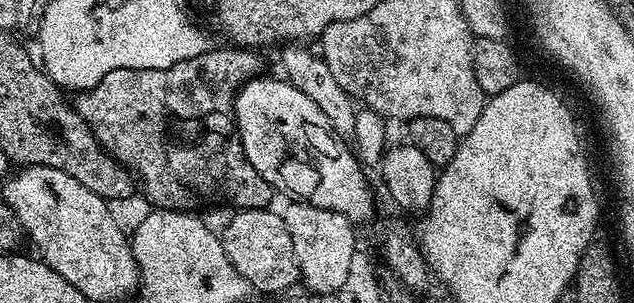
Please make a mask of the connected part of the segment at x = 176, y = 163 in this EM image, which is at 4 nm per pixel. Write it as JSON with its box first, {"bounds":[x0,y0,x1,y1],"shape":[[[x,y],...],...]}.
{"bounds":[73,45,273,209],"shape":[[[226,45],[221,51],[212,49],[201,53],[197,57],[189,57],[189,61],[181,61],[177,65],[169,65],[169,69],[113,69],[109,73],[105,73],[105,77],[101,77],[101,81],[97,81],[97,85],[93,85],[93,89],[78,92],[77,98],[74,100],[73,106],[76,113],[87,122],[89,128],[95,135],[99,146],[109,155],[115,156],[127,169],[133,172],[140,180],[144,179],[141,187],[147,190],[147,195],[156,203],[156,208],[163,209],[168,204],[175,205],[182,191],[196,191],[199,195],[212,195],[215,199],[224,199],[227,203],[232,203],[232,208],[246,209],[249,207],[270,208],[271,195],[273,188],[270,187],[265,180],[257,173],[257,169],[253,169],[253,165],[249,165],[249,161],[243,152],[243,146],[239,144],[237,132],[235,129],[235,94],[240,87],[249,79],[256,78],[260,74],[259,71],[263,67],[263,63],[258,59],[256,52],[251,49],[244,49],[238,45]]]}

